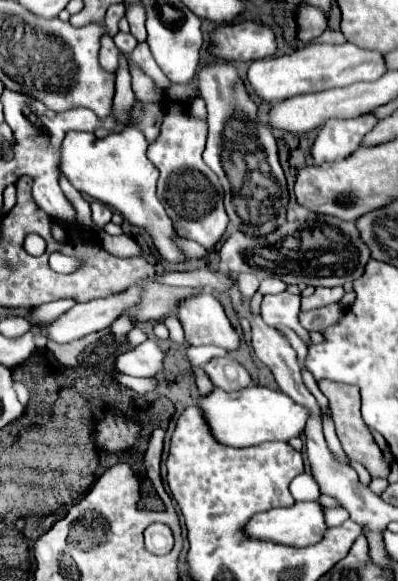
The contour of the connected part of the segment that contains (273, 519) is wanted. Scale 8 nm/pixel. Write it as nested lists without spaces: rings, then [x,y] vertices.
[[[309,501],[309,503],[295,503],[291,507],[281,507],[281,509],[271,509],[271,511],[265,511],[265,513],[257,513],[247,523],[245,529],[251,537],[269,539],[269,541],[283,543],[283,545],[293,545],[293,547],[305,547],[305,545],[315,545],[317,541],[321,541],[321,537],[325,535],[327,523],[325,523],[323,505],[319,501]]]

